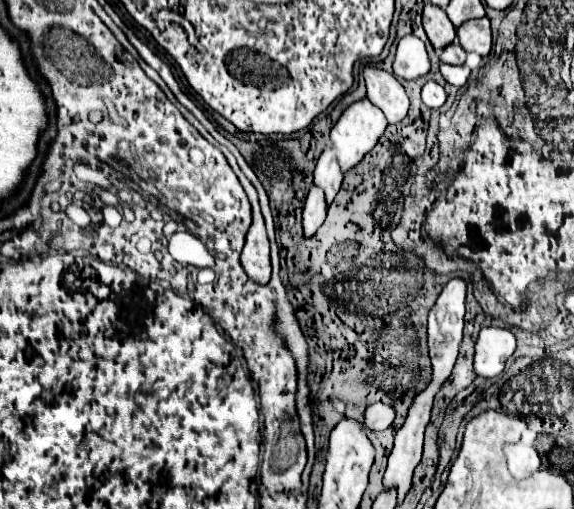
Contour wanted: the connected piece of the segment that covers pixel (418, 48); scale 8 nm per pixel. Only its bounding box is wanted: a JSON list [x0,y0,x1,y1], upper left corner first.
[393,35,429,81]

